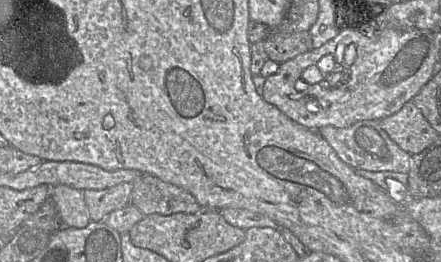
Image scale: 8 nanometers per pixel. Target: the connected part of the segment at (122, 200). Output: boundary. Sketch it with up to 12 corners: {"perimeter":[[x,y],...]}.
{"perimeter":[[132,183],[83,191],[90,222],[131,201]]}

